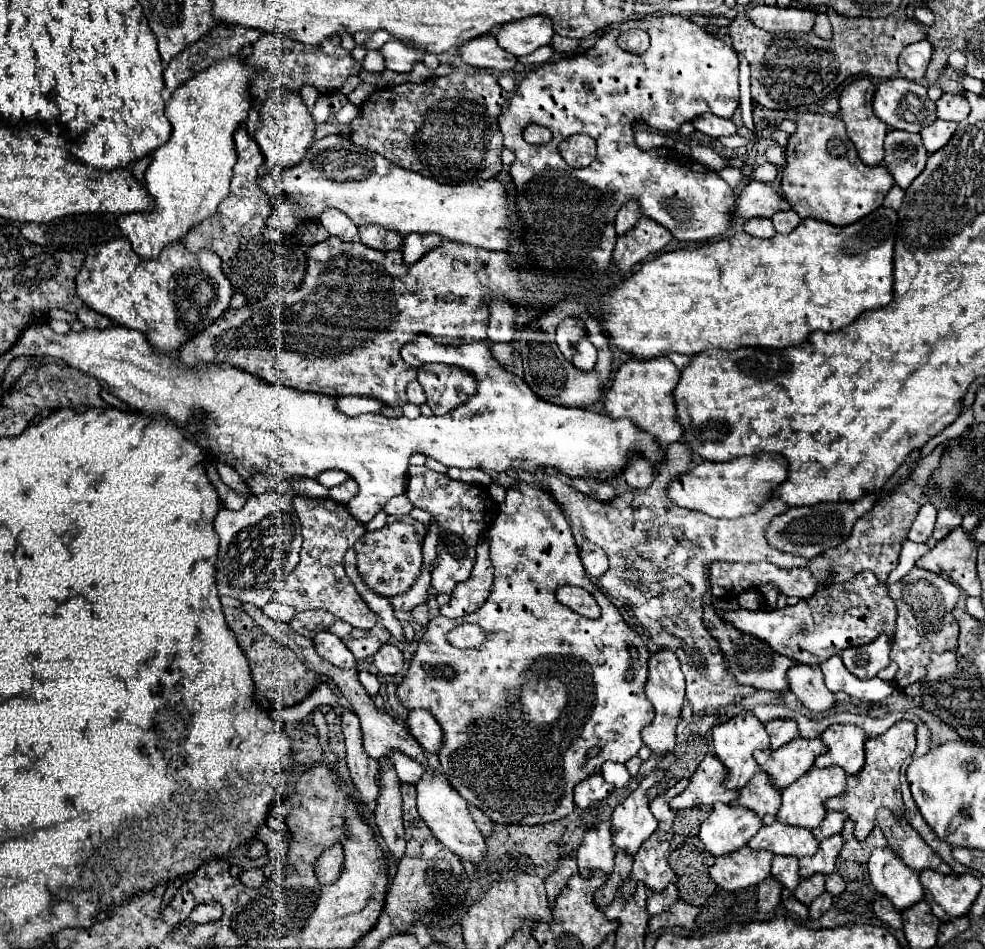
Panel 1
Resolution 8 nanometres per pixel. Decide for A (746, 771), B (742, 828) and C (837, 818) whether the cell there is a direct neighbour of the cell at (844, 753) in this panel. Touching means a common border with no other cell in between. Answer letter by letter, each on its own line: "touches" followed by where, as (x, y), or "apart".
A: apart
B: apart
C: apart

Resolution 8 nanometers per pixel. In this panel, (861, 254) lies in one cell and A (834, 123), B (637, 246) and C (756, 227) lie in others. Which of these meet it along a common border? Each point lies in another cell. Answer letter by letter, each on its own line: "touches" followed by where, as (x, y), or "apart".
A: touches (844, 224)
B: touches (636, 266)
C: touches (756, 236)

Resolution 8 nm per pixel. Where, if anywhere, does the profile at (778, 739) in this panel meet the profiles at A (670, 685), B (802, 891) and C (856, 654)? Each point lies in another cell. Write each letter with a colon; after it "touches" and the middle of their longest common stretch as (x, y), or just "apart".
A: apart
B: apart
C: apart

